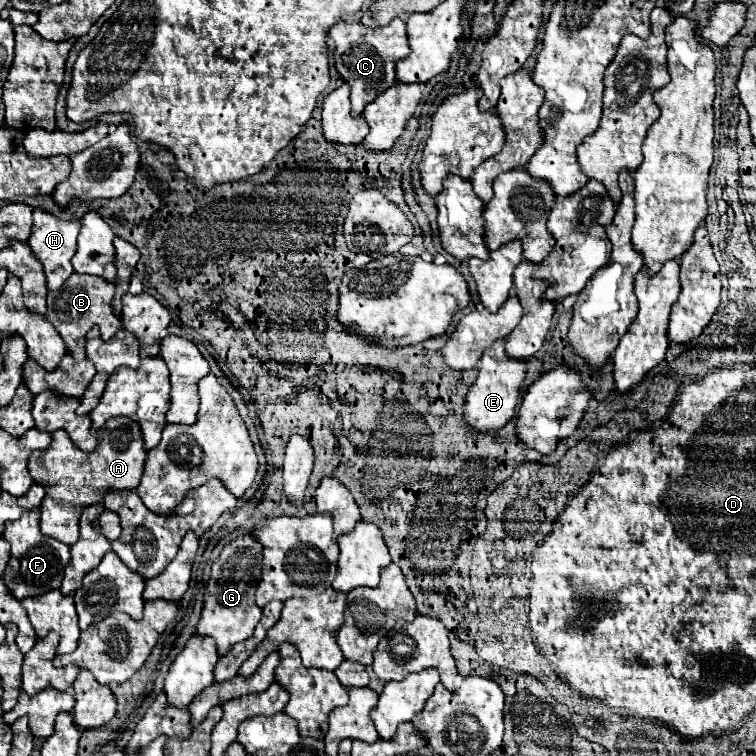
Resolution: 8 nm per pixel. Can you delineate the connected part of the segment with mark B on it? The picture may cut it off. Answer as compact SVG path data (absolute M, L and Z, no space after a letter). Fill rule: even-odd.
M73 273L57 291L49 291L45 315L53 323L53 327L61 333L63 341L67 343L67 351L75 353L79 361L85 357L85 335L93 325L103 323L109 325L121 321L111 309L113 295L115 295L115 283L109 283L103 277L79 275L79 273Z

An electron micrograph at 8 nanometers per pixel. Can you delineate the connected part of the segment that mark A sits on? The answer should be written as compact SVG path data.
M113 417L97 431L97 447L91 453L81 451L65 431L55 431L49 449L33 451L29 471L35 483L43 483L47 493L41 503L41 533L61 543L73 545L79 539L79 517L83 507L101 503L107 491L137 489L145 471L145 441L141 427L127 417Z

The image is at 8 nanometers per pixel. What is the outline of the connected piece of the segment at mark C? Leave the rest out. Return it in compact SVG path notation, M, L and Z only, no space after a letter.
M395 17L387 27L369 29L363 23L347 23L339 21L331 27L329 35L335 39L335 67L345 81L351 85L351 107L353 115L361 113L365 103L379 95L385 87L395 83L395 65L397 61L405 59L411 51L407 25L401 17Z

